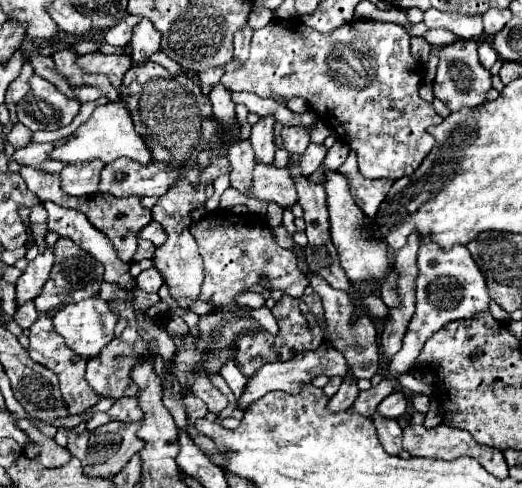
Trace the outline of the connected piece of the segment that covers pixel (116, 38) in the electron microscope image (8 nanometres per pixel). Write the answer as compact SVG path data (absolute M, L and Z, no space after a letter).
M126 16L120 24L116 24L116 26L112 26L108 32L106 32L106 42L108 44L114 44L114 46L126 46L128 42L130 42L130 36L132 36L132 28L140 22L142 18L138 18L138 16Z

